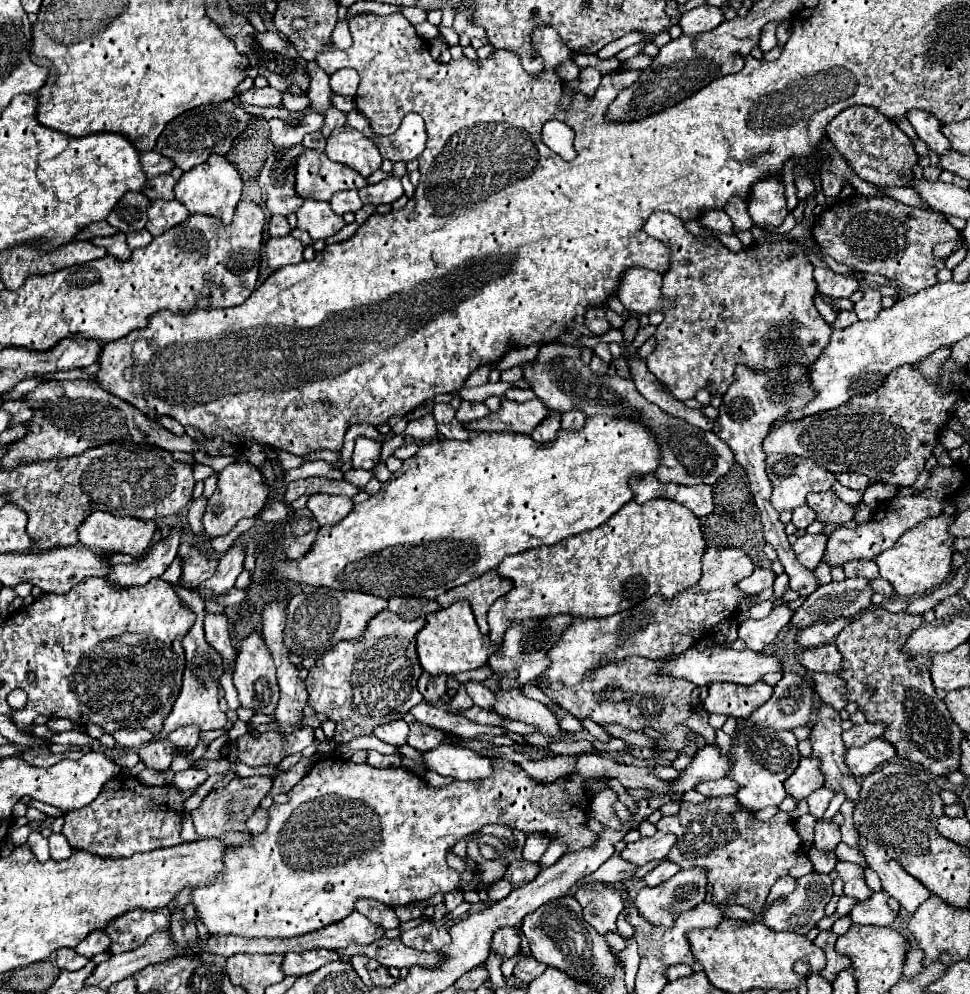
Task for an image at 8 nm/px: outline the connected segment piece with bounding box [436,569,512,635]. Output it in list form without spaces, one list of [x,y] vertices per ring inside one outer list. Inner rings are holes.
[[[496,569],[480,575],[478,579],[472,579],[466,585],[460,585],[444,595],[440,595],[436,601],[442,607],[450,607],[454,601],[458,599],[466,599],[472,605],[472,611],[476,615],[476,621],[480,625],[480,631],[484,635],[488,635],[488,621],[486,621],[486,613],[490,609],[490,605],[502,597],[504,593],[508,593],[512,589],[512,581],[510,579],[502,579]]]

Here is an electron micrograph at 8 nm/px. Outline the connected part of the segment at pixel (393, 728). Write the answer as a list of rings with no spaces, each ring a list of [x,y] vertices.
[[[398,719],[398,721],[390,721],[382,727],[376,727],[374,729],[374,735],[384,741],[384,743],[390,743],[390,745],[404,745],[406,739],[408,739],[408,723]]]

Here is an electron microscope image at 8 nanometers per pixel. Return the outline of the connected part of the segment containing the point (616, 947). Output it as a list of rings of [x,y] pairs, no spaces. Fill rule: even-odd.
[[[604,933],[604,939],[608,941],[612,953],[618,957],[618,967],[624,969],[624,963],[622,963],[622,959],[620,959],[620,951],[624,951],[624,949],[628,947],[628,939],[624,939],[624,937],[618,935],[618,933]]]

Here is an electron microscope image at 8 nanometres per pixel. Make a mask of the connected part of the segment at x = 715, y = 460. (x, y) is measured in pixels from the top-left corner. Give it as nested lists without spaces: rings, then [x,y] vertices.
[[[566,357],[560,367],[552,367],[550,363],[532,365],[524,371],[524,379],[528,379],[536,397],[540,397],[550,409],[556,409],[560,413],[580,409],[582,413],[586,413],[586,417],[608,415],[614,419],[632,419],[644,423],[660,445],[660,465],[654,473],[660,481],[682,485],[712,485],[718,477],[726,475],[734,463],[732,449],[720,437],[716,437],[714,431],[694,429],[696,425],[688,425],[684,419],[664,413],[658,405],[648,403],[648,399],[636,393],[636,387],[628,379],[620,379],[618,375],[594,375],[590,367],[580,361],[580,357]]]

